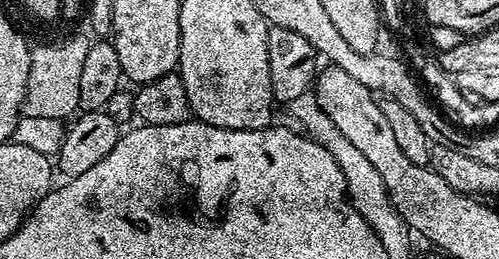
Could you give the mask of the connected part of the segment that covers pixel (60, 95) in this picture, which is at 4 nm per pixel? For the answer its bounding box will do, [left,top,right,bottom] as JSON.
[25,36,90,121]

